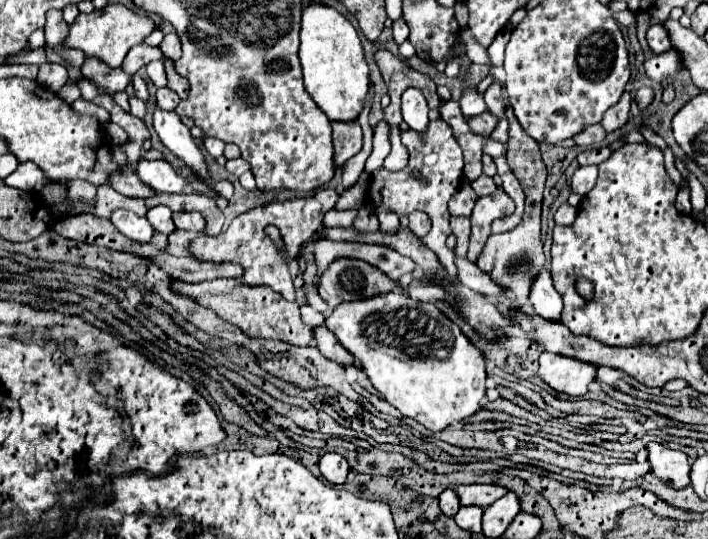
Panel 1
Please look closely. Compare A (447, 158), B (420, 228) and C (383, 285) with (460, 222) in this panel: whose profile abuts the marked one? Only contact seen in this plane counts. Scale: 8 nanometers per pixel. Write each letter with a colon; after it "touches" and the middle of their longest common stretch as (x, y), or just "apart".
A: touches (449, 224)
B: apart
C: apart

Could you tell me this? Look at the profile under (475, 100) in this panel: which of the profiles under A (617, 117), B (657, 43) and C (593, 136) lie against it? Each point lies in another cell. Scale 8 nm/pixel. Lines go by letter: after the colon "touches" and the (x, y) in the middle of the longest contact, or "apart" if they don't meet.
A: apart
B: apart
C: apart

